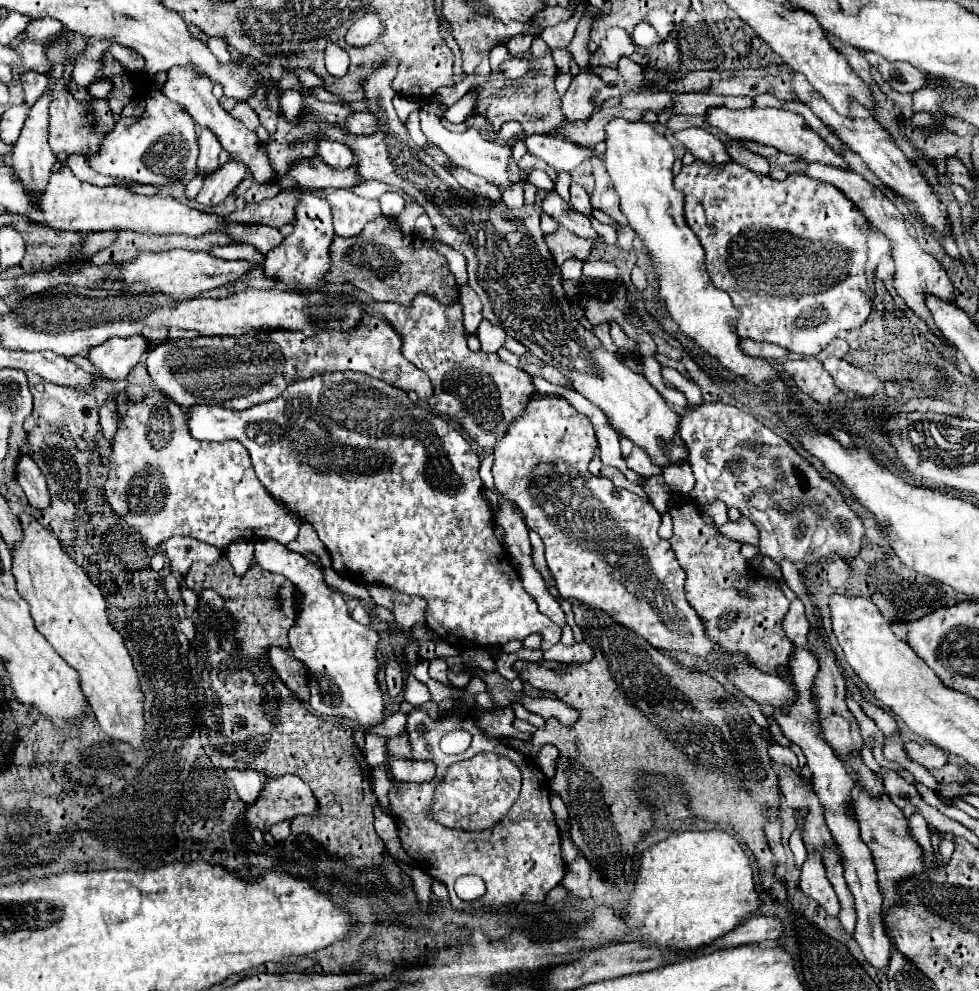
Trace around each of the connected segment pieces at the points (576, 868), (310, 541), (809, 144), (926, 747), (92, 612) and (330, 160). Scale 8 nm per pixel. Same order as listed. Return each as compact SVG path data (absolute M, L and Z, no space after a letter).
M578 854L578 858L568 866L568 872L562 880L562 884L568 888L571 897L577 900L586 900L590 898L590 888L588 888L588 880L590 880L590 864L586 862L584 856Z
M302 522L298 538L296 538L294 542L290 542L290 544L288 544L288 548L292 548L294 552L302 552L302 554L314 552L326 568L330 568L330 564L332 564L332 560L330 560L328 552L322 548L322 542L316 538L314 528L312 528L310 524L306 524L306 522Z
M708 108L706 110L706 122L718 130L722 130L732 140L750 140L766 146L774 146L786 154L798 154L806 162L820 162L836 168L848 168L848 162L844 162L838 154L834 154L826 142L808 128L804 118L794 112L776 110L776 108L746 108L746 110L730 110L730 108Z
M904 742L904 752L912 762L918 762L928 770L942 768L948 762L948 754L928 742Z
M20 514L24 530L22 544L14 548L12 574L16 588L30 604L30 614L38 632L78 674L82 690L90 700L96 720L112 740L126 742L132 748L142 748L146 740L144 692L138 684L138 672L122 636L110 626L106 602L86 572L62 550L52 532L38 524L30 514Z
M320 140L318 152L320 158L332 168L348 168L354 164L354 152L350 152L346 144L338 144L338 140Z

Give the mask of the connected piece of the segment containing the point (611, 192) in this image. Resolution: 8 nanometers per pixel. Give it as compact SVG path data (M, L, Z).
M594 156L590 162L592 162L592 168L594 168L592 172L594 172L594 176L596 176L596 188L594 188L592 196L590 196L592 206L598 208L598 210L602 210L602 212L606 212L606 214L608 214L612 220L616 220L618 224L628 226L628 220L626 220L626 216L622 214L622 210L620 210L618 194L616 194L612 182L610 182L610 177L605 165L602 164L596 156Z

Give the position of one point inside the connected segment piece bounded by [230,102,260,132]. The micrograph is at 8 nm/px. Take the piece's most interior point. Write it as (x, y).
(243, 112)

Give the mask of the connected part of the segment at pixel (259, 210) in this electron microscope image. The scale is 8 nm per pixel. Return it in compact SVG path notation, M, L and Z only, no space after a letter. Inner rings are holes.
M290 186L284 188L276 198L268 198L262 202L254 202L254 204L244 204L244 208L238 208L232 212L230 220L236 222L262 222L268 226L284 226L284 224L294 224L294 212L298 206L298 200L302 198L302 194L314 194L320 198L326 198L324 190L304 190L302 186Z

